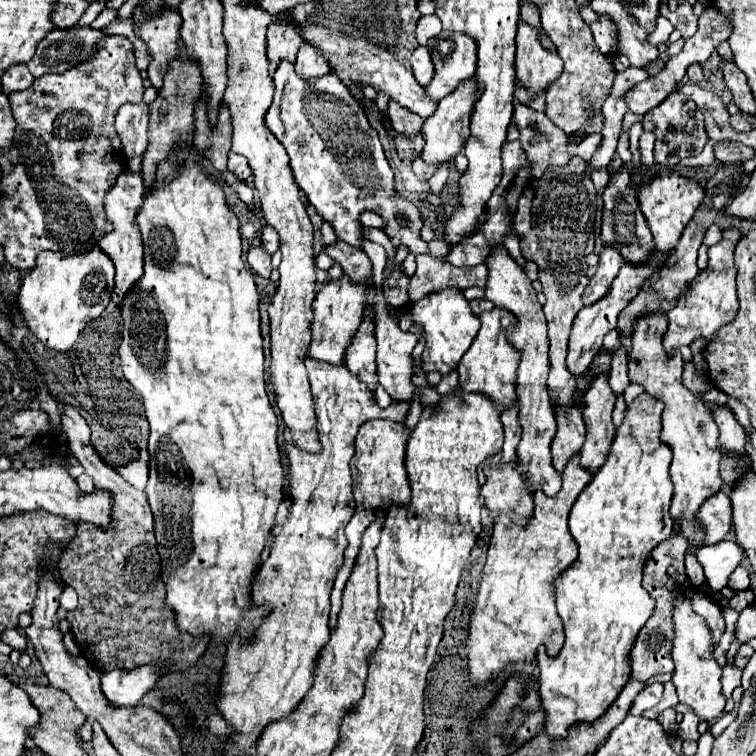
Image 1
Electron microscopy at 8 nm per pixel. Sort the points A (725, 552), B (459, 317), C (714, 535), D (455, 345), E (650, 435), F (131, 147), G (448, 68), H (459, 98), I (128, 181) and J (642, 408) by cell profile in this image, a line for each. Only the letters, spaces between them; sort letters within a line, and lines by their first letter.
A
B D
C
E J
F
G
H
I

